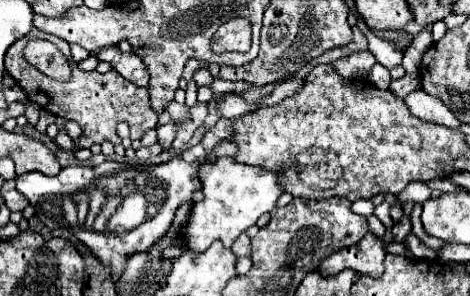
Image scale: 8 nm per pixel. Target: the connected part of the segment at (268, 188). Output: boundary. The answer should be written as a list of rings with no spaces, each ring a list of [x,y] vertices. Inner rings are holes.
[[[220,158],[214,164],[206,164],[200,170],[200,178],[204,200],[194,204],[190,224],[184,230],[186,246],[194,252],[204,252],[214,240],[222,240],[224,246],[230,248],[236,238],[254,226],[262,214],[272,212],[278,198],[284,194],[284,184],[280,182],[278,172],[240,164],[234,158]]]

